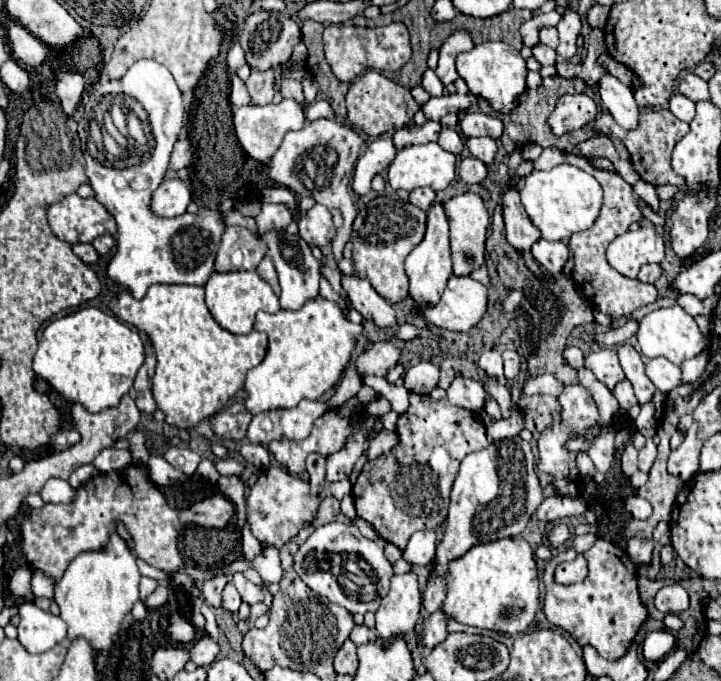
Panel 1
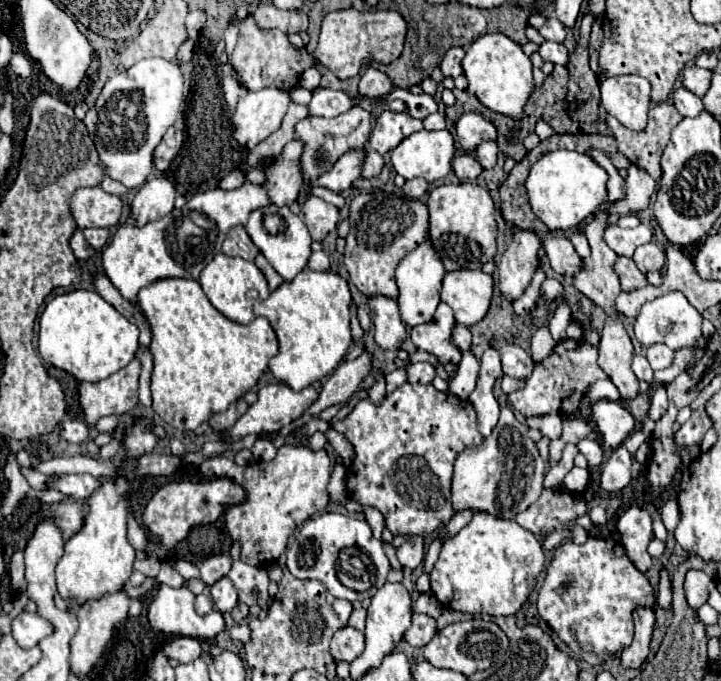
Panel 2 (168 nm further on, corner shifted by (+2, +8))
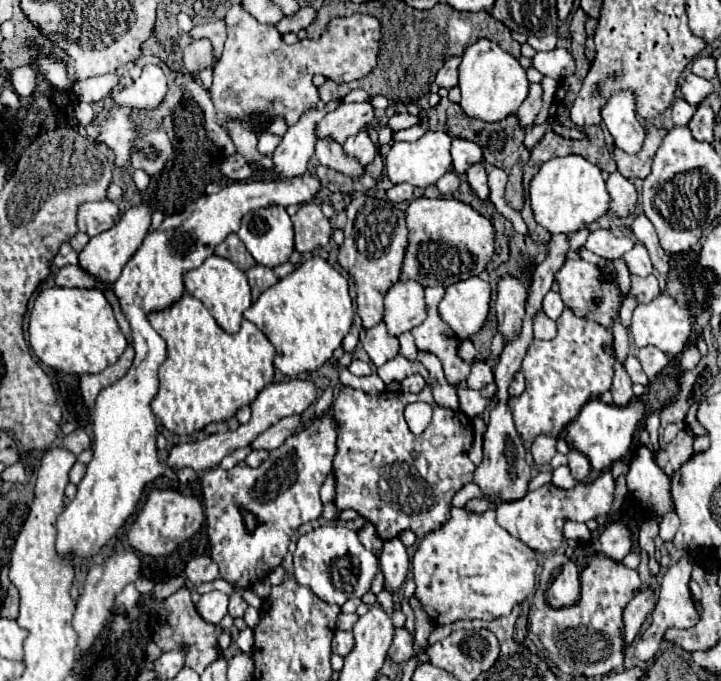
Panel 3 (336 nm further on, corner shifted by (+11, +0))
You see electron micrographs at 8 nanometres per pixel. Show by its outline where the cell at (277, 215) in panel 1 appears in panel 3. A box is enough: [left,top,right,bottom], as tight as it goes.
[274,109,324,177]

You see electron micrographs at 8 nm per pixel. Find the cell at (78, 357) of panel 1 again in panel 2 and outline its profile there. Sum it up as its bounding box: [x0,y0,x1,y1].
[39,289,139,383]

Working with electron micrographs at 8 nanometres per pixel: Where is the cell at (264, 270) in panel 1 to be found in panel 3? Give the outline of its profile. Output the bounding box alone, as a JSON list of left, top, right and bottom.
[246,265,278,301]

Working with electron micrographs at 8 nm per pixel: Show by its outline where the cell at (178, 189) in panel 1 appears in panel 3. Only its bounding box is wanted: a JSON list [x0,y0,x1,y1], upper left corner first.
[78,203,152,345]

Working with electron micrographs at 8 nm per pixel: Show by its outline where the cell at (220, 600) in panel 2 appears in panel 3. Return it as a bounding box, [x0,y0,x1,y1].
[196,591,228,623]

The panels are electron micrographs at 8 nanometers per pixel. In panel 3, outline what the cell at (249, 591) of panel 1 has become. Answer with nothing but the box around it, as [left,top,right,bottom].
[228,585,248,619]

